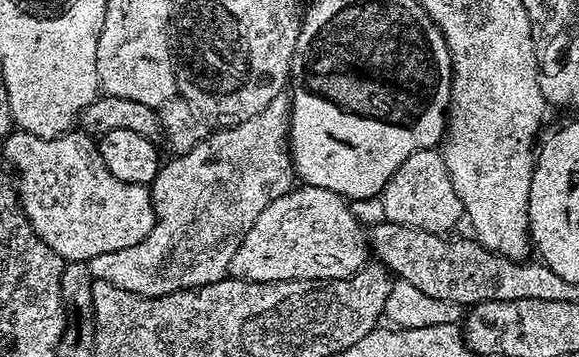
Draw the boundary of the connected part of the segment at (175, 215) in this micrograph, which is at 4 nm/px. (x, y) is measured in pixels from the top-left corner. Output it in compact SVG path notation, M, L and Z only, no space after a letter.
M283 93L272 97L272 101L260 113L256 113L256 117L248 117L248 121L223 126L221 128L223 131L215 130L200 145L196 145L196 149L171 158L171 163L163 162L159 166L158 176L155 177L149 188L152 204L152 226L149 233L134 245L128 245L124 249L116 249L116 253L100 253L89 259L88 266L92 277L100 281L108 281L112 285L116 285L116 289L124 289L128 293L136 293L137 295L167 295L172 291L183 291L214 283L214 247L218 247L218 239L222 239L222 235L229 235L231 239L241 236L248 226L246 215L250 215L250 211L258 211L258 207L262 207L262 199L270 199L270 195L280 197L278 191L288 194L295 186L294 157L290 153L291 108L292 99L289 94Z

